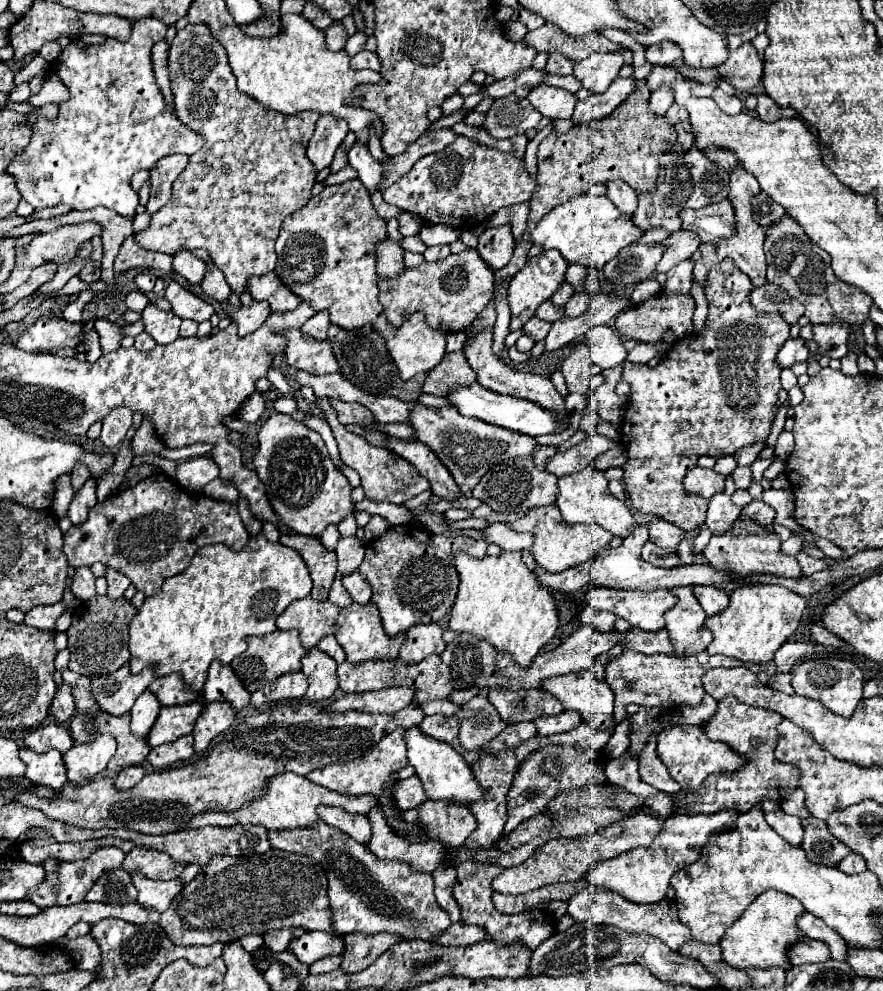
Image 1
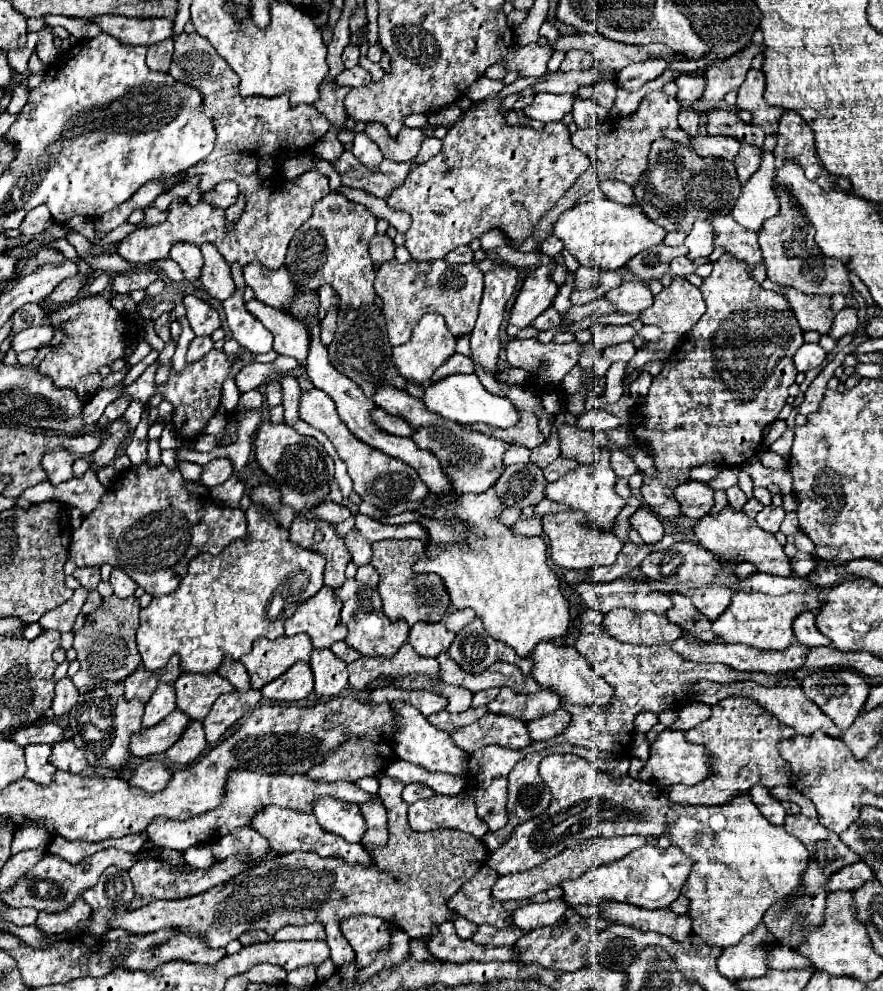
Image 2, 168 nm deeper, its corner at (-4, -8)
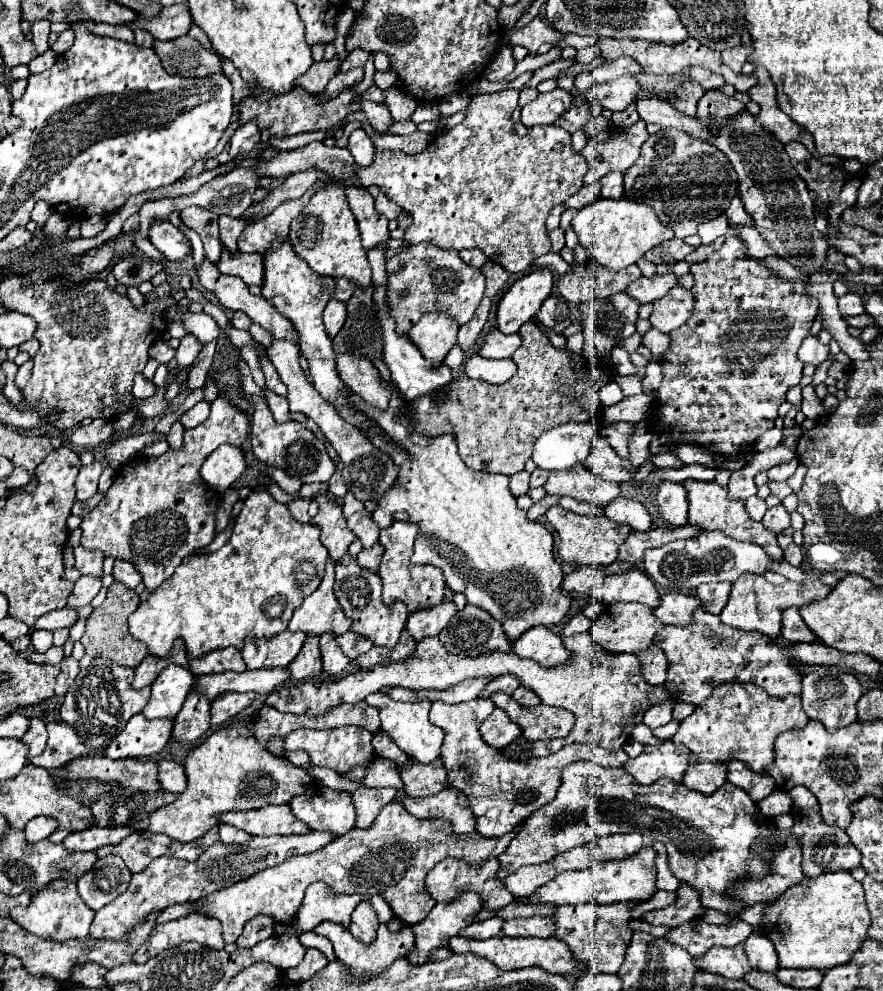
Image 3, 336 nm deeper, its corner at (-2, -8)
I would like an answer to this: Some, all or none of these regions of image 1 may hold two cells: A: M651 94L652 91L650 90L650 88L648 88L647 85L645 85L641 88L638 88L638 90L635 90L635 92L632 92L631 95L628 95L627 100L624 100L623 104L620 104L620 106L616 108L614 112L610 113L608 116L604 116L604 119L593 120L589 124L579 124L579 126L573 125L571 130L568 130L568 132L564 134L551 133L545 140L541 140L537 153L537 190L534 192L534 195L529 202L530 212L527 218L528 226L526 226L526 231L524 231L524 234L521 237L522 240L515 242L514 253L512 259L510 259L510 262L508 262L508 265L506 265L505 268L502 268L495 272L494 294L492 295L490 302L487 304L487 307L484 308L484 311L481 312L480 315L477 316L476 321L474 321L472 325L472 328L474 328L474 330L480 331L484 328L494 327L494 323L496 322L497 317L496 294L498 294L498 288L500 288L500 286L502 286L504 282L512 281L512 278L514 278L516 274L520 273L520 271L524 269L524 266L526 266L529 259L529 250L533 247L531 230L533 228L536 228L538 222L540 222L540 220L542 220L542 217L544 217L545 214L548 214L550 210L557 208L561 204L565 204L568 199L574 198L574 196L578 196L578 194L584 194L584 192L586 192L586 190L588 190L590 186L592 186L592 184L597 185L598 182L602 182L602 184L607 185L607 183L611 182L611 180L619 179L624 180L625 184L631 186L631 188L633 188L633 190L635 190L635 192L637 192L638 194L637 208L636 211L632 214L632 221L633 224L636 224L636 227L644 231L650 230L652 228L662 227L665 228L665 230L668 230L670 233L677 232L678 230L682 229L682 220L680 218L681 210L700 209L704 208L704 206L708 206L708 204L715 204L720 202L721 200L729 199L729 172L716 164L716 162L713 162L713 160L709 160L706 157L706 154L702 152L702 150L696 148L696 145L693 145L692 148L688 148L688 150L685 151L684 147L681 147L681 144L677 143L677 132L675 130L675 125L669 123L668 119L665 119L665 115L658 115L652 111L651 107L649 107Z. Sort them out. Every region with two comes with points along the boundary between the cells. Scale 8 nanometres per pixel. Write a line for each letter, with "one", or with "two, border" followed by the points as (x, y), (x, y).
A: two, border (676, 142), (658, 159), (659, 167), (655, 180), (655, 189), (638, 194)

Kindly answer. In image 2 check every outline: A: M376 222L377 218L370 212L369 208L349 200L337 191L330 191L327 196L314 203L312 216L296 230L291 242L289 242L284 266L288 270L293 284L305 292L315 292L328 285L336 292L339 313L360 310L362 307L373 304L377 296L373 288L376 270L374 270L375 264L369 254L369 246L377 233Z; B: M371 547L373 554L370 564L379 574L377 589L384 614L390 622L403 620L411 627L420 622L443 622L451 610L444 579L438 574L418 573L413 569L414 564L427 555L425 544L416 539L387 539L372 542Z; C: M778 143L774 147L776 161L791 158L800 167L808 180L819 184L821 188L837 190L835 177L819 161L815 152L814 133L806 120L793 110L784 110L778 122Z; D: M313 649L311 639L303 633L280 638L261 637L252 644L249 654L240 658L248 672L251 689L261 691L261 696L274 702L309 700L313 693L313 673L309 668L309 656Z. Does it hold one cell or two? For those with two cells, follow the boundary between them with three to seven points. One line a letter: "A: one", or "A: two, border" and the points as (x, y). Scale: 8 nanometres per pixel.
A: one
B: one
C: one
D: two, border (308, 663), (294, 663), (281, 675), (267, 683), (261, 690)

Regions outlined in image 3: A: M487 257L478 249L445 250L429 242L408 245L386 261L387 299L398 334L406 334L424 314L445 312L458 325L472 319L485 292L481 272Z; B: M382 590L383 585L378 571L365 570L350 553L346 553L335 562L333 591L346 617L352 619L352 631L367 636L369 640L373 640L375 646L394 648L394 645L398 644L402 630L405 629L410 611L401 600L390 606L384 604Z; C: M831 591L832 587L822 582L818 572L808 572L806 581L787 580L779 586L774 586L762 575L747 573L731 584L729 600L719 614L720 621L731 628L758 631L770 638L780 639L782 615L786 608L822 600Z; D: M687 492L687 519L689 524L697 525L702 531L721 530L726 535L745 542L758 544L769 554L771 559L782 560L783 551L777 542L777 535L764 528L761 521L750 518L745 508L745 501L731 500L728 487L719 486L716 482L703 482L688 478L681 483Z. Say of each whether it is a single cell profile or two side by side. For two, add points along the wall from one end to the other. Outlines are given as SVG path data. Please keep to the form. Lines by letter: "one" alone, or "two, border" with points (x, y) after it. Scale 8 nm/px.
A: two, border (459, 251), (458, 254), (461, 259), (480, 269)
B: one
C: one
D: one

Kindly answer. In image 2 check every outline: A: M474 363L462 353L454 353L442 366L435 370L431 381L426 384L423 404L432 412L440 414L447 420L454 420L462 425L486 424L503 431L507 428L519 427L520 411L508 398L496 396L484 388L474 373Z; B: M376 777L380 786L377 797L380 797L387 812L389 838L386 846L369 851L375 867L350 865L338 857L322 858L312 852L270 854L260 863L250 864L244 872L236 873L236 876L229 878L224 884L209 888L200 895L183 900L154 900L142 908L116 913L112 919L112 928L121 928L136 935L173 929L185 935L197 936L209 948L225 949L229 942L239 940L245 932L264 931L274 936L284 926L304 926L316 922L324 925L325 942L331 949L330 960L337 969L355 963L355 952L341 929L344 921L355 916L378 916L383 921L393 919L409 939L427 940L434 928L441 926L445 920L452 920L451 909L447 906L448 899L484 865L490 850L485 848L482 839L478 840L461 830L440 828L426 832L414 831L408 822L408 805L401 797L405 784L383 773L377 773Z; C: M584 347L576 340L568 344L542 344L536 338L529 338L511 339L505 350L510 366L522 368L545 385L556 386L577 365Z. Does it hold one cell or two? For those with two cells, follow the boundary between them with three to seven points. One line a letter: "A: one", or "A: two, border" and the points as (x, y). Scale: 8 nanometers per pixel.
A: two, border (473, 373), (456, 373), (444, 376), (434, 383), (429, 382)
B: one
C: one

